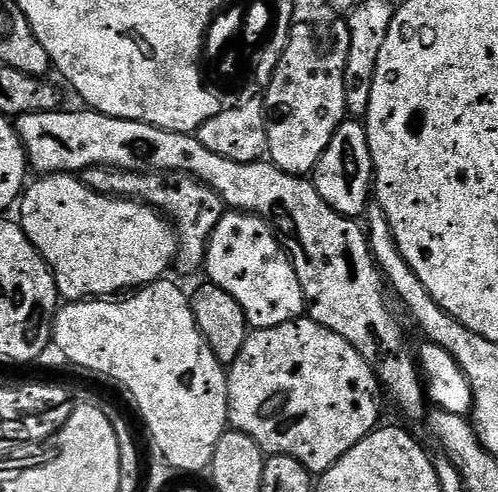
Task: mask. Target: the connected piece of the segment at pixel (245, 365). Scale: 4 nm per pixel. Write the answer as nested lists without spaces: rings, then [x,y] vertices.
[[[307,316],[277,328],[252,329],[244,350],[227,375],[230,425],[249,435],[263,449],[264,455],[293,456],[301,460],[312,475],[322,476],[380,425],[379,413],[383,410],[385,394],[376,367],[372,363],[370,366],[363,354],[360,347]]]

